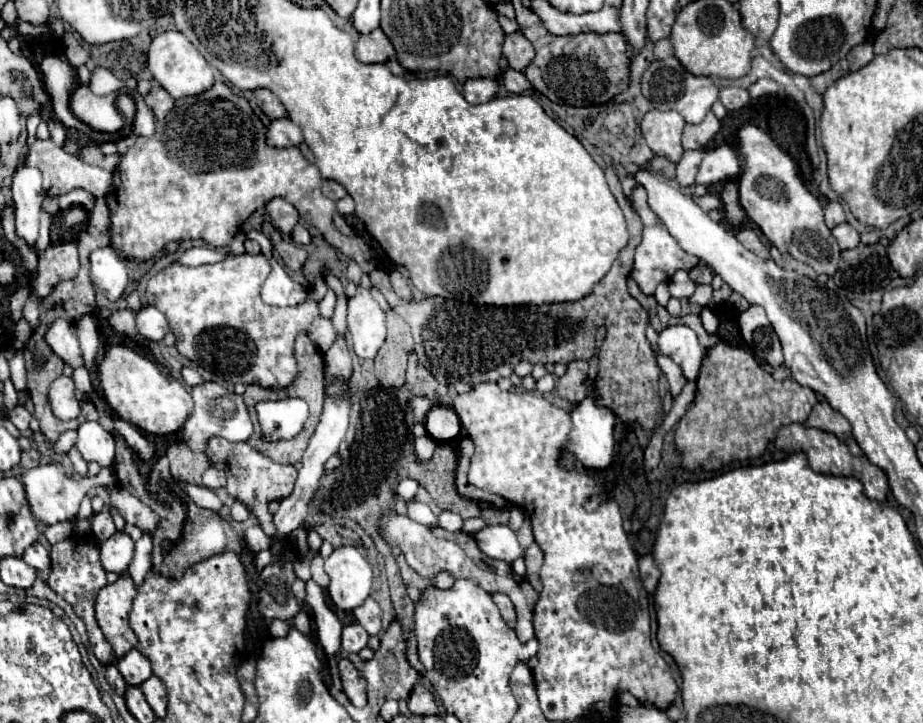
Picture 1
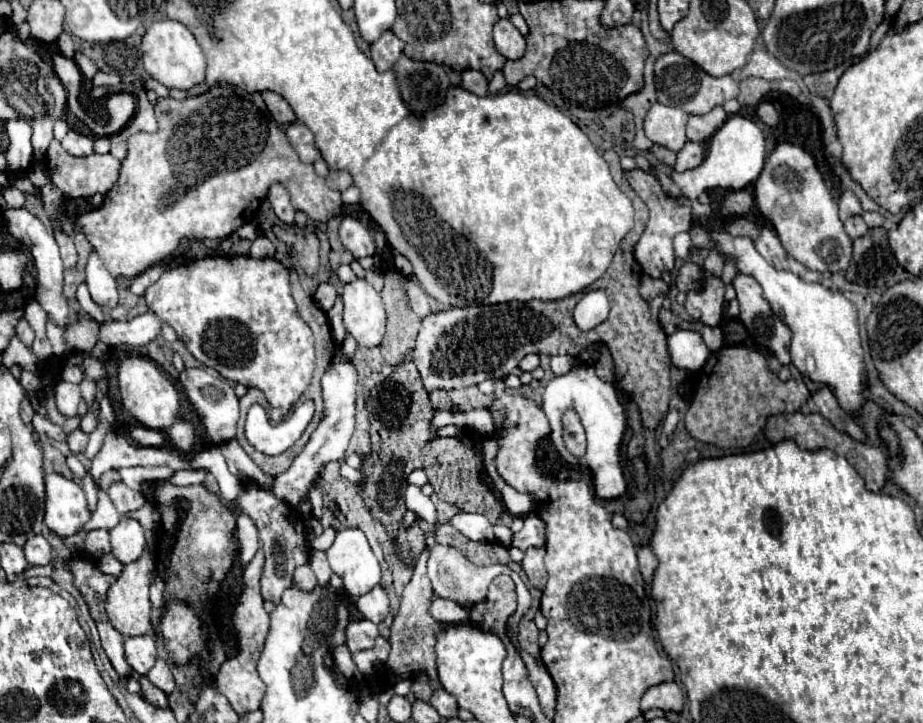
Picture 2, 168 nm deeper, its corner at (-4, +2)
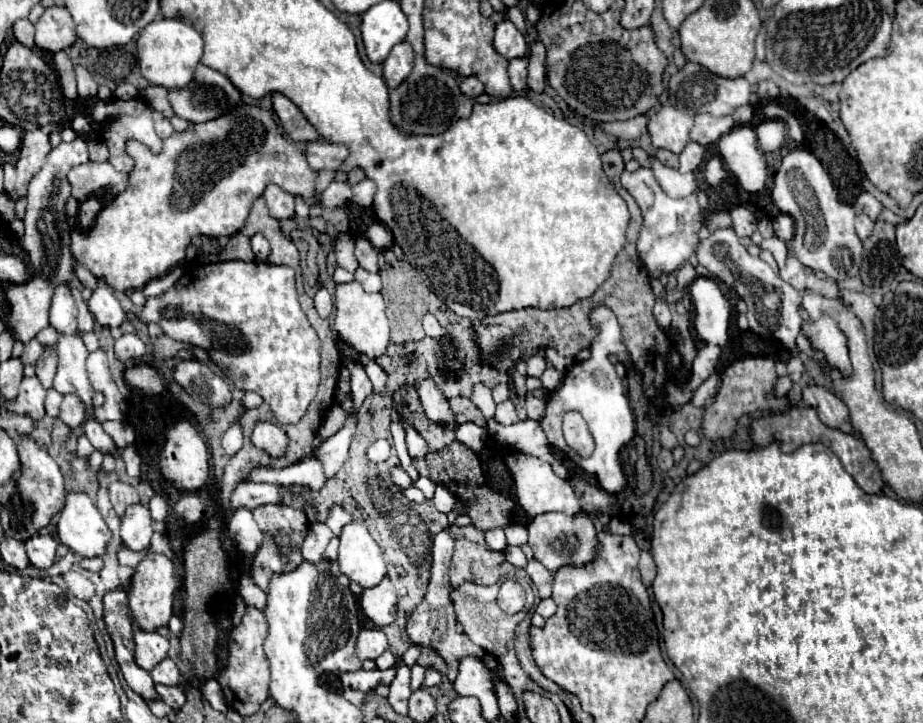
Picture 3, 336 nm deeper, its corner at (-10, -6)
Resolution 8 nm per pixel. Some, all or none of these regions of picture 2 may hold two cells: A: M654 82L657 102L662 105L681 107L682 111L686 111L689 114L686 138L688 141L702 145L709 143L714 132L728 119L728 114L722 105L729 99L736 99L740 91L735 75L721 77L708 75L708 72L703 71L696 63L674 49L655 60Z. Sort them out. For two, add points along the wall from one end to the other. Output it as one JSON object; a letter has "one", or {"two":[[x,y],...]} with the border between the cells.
{"A":{"two":[[721,106],[716,105],[703,114],[689,114]]}}

